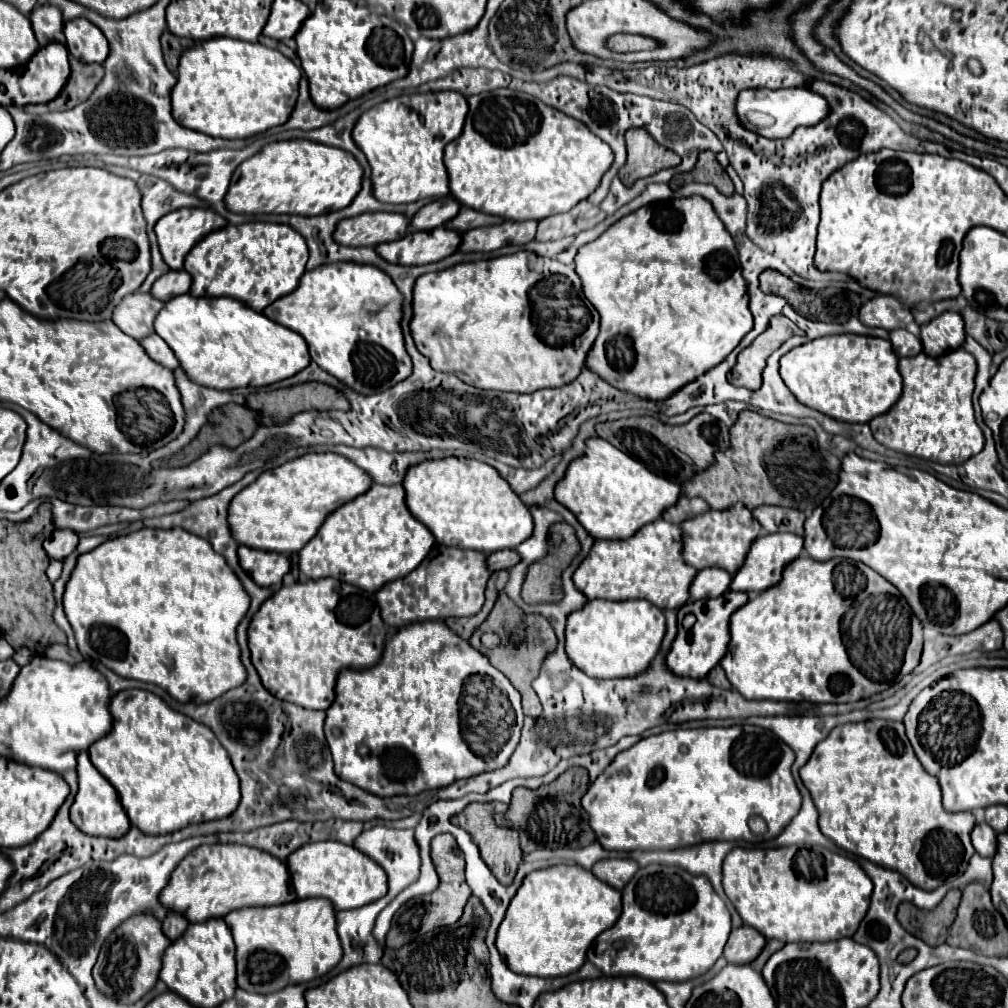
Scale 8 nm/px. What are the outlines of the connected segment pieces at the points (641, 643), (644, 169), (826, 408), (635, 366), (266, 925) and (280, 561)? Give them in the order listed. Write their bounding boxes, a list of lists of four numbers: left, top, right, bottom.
[[566,600,664,678],[618,128,680,186],[780,334,902,424],[576,196,752,400],[226,898,342,994],[238,546,290,586]]

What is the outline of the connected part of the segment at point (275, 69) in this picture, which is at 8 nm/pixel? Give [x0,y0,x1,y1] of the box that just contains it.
[170,36,300,138]

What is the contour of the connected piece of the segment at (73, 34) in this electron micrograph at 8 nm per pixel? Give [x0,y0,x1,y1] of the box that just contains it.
[64,18,108,64]

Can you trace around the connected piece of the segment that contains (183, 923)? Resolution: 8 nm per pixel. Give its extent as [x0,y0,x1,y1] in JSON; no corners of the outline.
[162,912,188,940]

